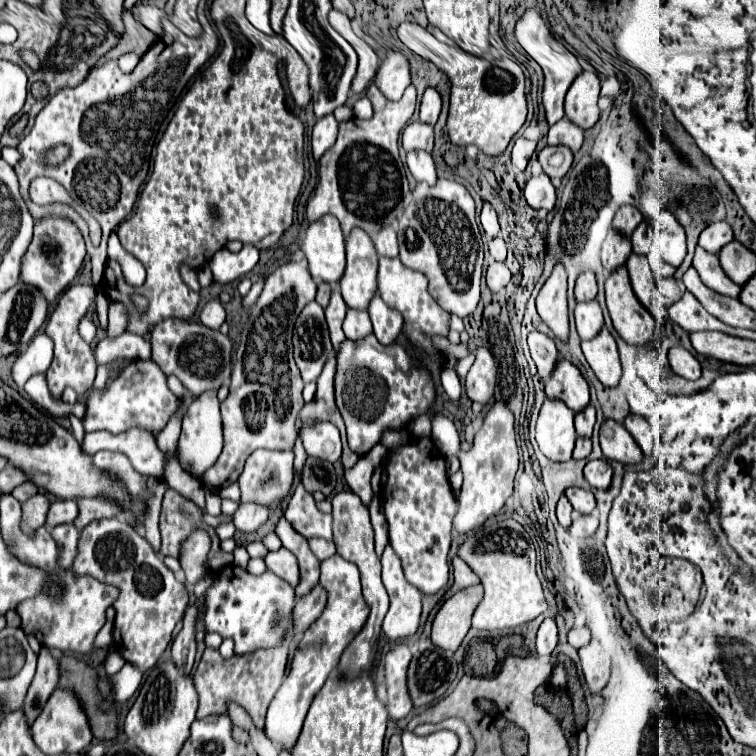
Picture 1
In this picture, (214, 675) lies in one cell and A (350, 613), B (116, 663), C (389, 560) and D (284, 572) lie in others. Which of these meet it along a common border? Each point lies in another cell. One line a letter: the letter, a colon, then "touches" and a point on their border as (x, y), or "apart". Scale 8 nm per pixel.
A: touches (277, 692)
B: apart
C: apart
D: apart

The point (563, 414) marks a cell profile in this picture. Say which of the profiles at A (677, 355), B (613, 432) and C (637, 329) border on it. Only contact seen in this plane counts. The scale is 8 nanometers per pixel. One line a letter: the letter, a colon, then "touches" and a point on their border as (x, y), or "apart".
A: apart
B: apart
C: apart

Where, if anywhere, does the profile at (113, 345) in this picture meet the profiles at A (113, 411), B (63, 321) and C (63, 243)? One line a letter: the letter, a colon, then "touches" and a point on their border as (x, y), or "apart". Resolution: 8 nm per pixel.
A: touches (141, 359)
B: touches (94, 358)
C: apart

